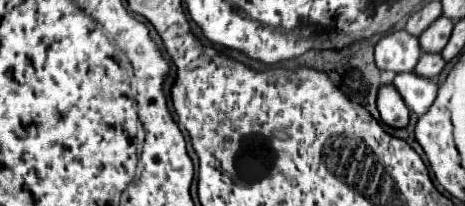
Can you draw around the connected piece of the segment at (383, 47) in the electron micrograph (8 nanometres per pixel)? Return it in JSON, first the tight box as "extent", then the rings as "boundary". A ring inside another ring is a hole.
{"extent":[375,30,423,72],"boundary":[[[393,30],[377,42],[375,64],[381,70],[409,72],[419,62],[421,52],[423,50],[421,50],[417,36],[413,36],[405,30]]]}

